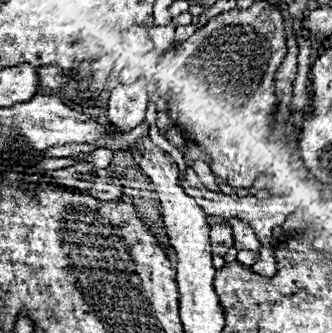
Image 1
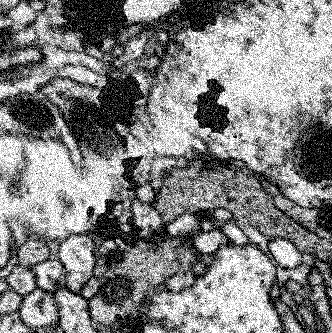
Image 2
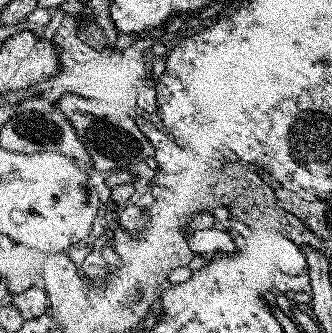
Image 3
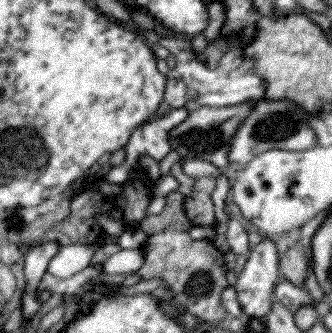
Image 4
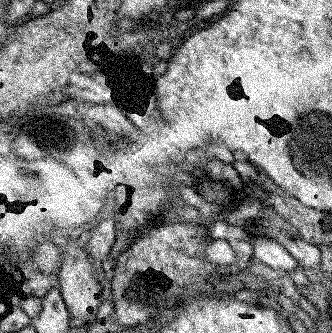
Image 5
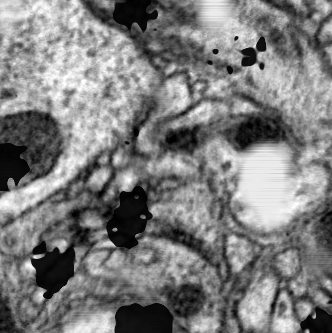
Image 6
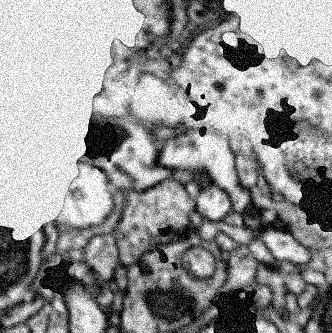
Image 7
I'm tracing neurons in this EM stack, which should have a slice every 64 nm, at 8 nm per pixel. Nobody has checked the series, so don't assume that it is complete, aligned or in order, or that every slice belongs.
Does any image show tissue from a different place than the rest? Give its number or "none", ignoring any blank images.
1

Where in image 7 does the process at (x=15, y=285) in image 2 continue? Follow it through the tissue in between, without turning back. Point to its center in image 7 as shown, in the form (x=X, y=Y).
(x=40, y=322)

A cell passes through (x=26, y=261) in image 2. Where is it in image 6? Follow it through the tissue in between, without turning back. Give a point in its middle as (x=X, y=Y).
(x=286, y=262)

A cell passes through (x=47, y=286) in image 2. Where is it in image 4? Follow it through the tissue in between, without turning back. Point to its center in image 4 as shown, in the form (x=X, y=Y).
(x=290, y=296)

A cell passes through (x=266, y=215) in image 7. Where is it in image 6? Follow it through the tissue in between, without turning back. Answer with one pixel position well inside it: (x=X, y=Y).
(x=89, y=220)

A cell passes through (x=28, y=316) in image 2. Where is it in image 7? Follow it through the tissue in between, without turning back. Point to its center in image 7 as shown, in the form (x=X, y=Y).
(x=59, y=322)

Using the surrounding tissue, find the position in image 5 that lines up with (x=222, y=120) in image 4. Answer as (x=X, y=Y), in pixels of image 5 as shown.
(x=90, y=116)

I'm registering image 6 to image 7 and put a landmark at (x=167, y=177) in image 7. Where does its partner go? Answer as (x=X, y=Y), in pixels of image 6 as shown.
(x=179, y=183)

